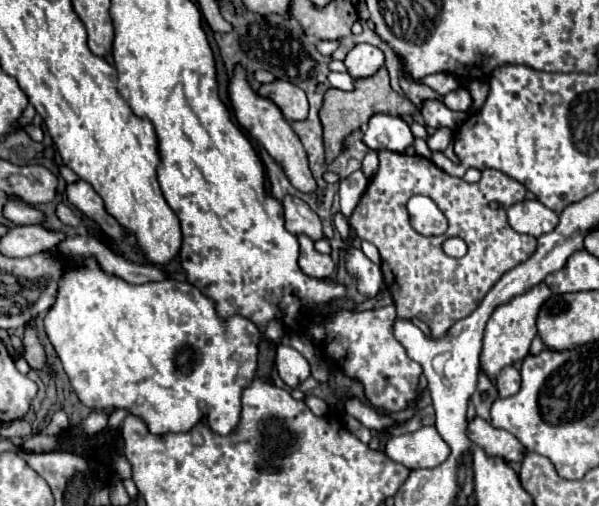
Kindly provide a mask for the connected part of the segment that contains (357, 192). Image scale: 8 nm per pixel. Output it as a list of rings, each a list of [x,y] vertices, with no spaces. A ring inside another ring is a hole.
[[[356,170],[354,174],[350,174],[346,180],[340,182],[340,212],[344,214],[346,220],[350,220],[352,210],[356,208],[356,204],[360,202],[360,196],[364,194],[369,179],[362,170]]]

